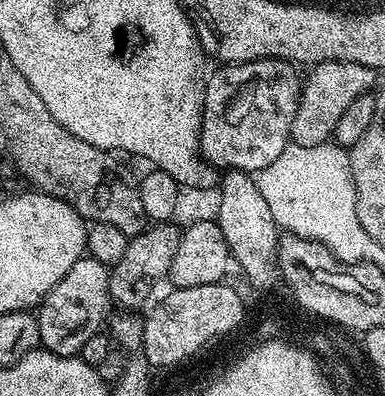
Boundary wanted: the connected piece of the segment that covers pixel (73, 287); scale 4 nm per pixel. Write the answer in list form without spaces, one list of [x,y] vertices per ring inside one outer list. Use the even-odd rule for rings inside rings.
[[[84,256],[61,276],[61,280],[44,296],[37,307],[37,317],[42,349],[62,358],[73,358],[80,353],[82,345],[95,333],[104,329],[112,309],[108,266],[96,258]]]

